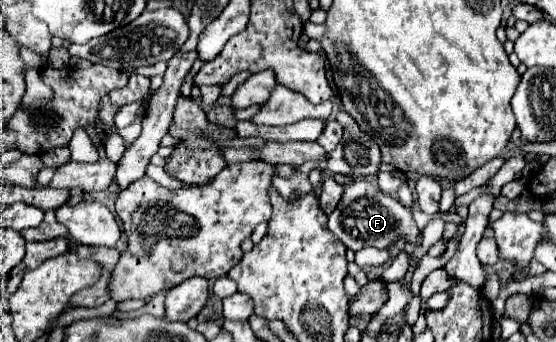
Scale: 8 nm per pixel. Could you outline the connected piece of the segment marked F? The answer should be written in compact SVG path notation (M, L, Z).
M354 180L344 184L344 196L336 210L328 216L330 232L348 248L348 250L362 250L366 246L374 246L378 250L388 250L398 240L408 244L418 244L418 236L422 230L416 226L416 220L398 198L382 192L378 186L366 180Z

